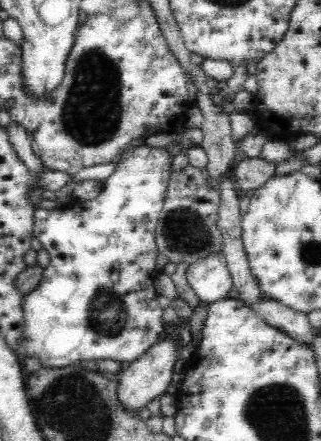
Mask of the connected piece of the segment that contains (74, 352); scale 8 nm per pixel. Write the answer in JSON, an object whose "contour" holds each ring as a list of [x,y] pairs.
{"contour":[[[145,145],[141,148],[135,149],[134,151],[126,151],[117,162],[114,162],[114,171],[111,173],[110,177],[107,180],[103,181],[103,189],[97,198],[89,201],[81,201],[81,200],[71,200],[66,206],[64,206],[61,210],[47,210],[41,207],[37,207],[35,209],[35,228],[33,231],[34,238],[36,238],[42,245],[43,249],[49,254],[51,258],[51,262],[49,266],[44,268],[43,278],[39,283],[39,286],[30,292],[28,295],[24,295],[24,301],[22,302],[22,310],[24,311],[24,329],[21,339],[21,350],[25,352],[25,356],[35,356],[35,358],[39,358],[41,360],[41,364],[43,366],[49,366],[49,368],[61,368],[61,366],[67,366],[73,364],[73,362],[79,362],[79,360],[115,360],[117,362],[133,362],[136,358],[139,358],[146,350],[149,350],[151,346],[155,343],[159,343],[163,341],[167,336],[165,335],[165,321],[163,321],[164,310],[161,308],[159,303],[157,302],[157,291],[155,291],[155,284],[153,283],[153,278],[155,278],[156,274],[159,272],[155,266],[157,266],[157,258],[159,255],[158,247],[156,246],[156,228],[158,224],[158,220],[160,218],[160,214],[164,208],[165,198],[167,198],[167,188],[169,188],[169,182],[171,182],[171,173],[173,172],[171,168],[173,165],[174,155],[167,149],[163,147],[153,147],[149,149]]]}

